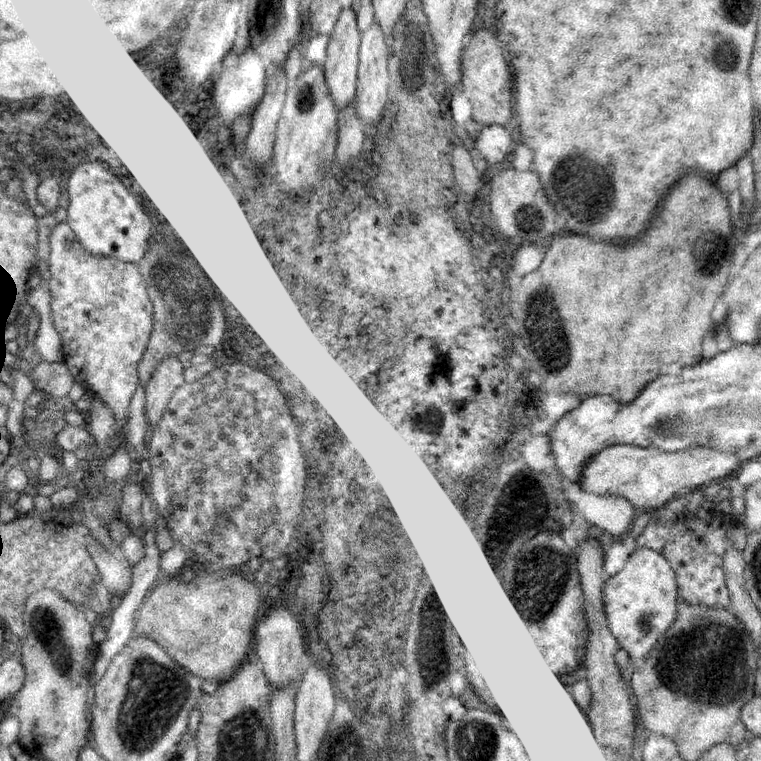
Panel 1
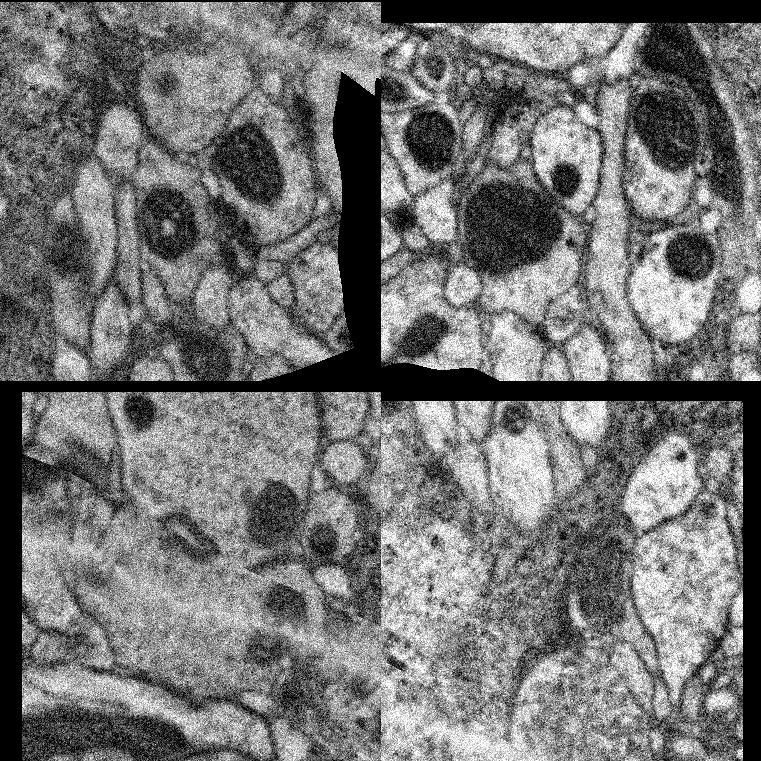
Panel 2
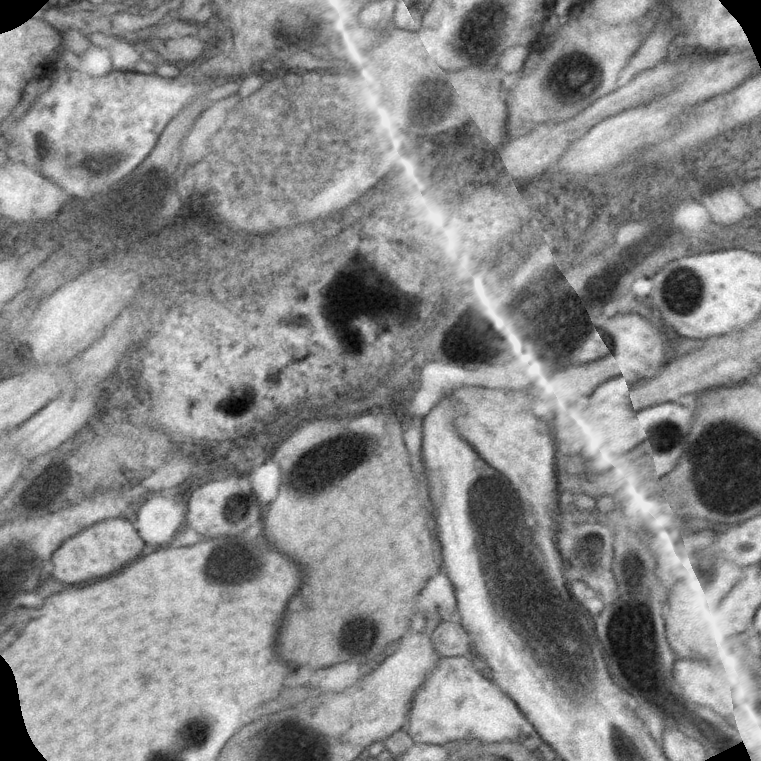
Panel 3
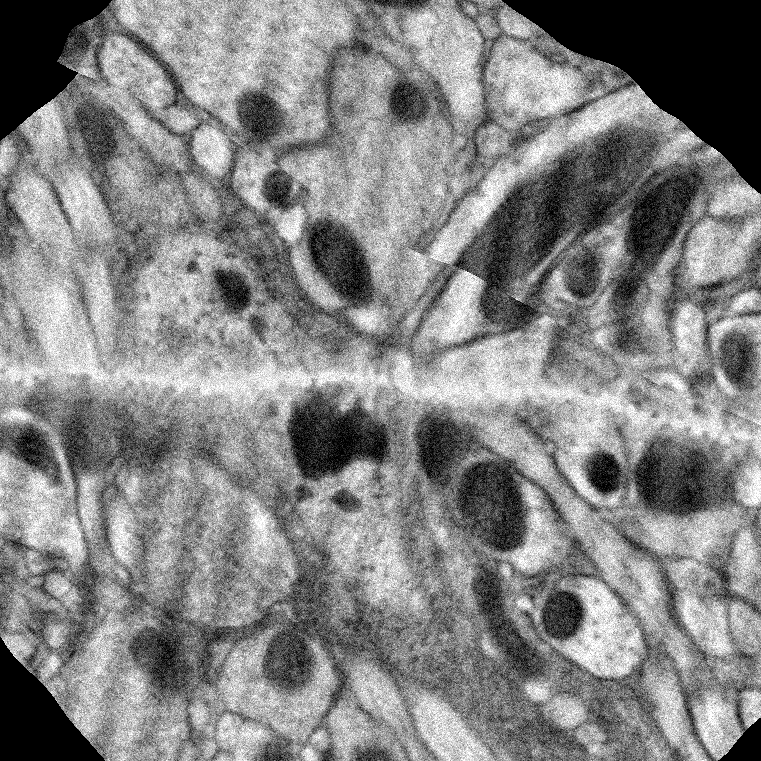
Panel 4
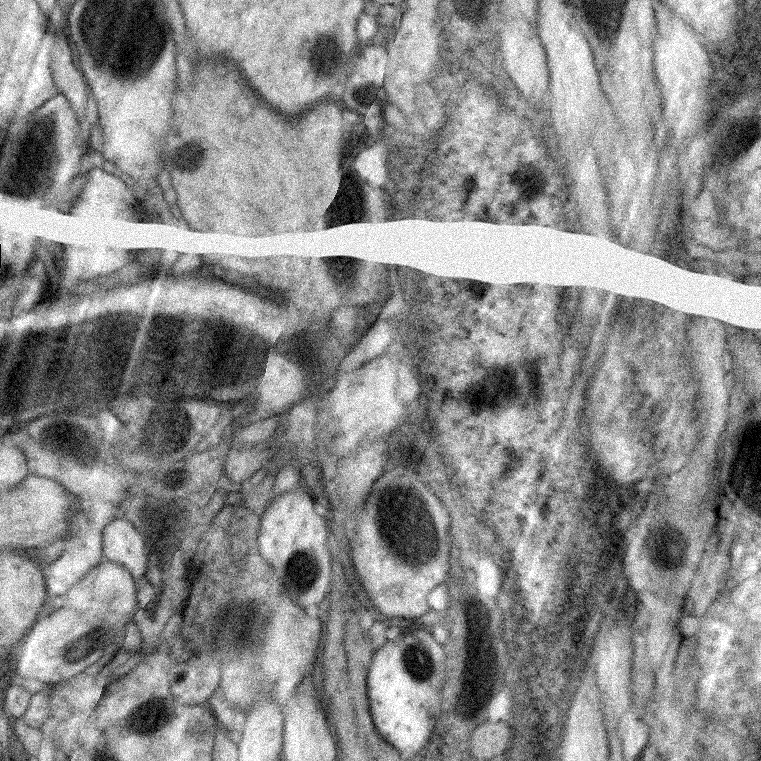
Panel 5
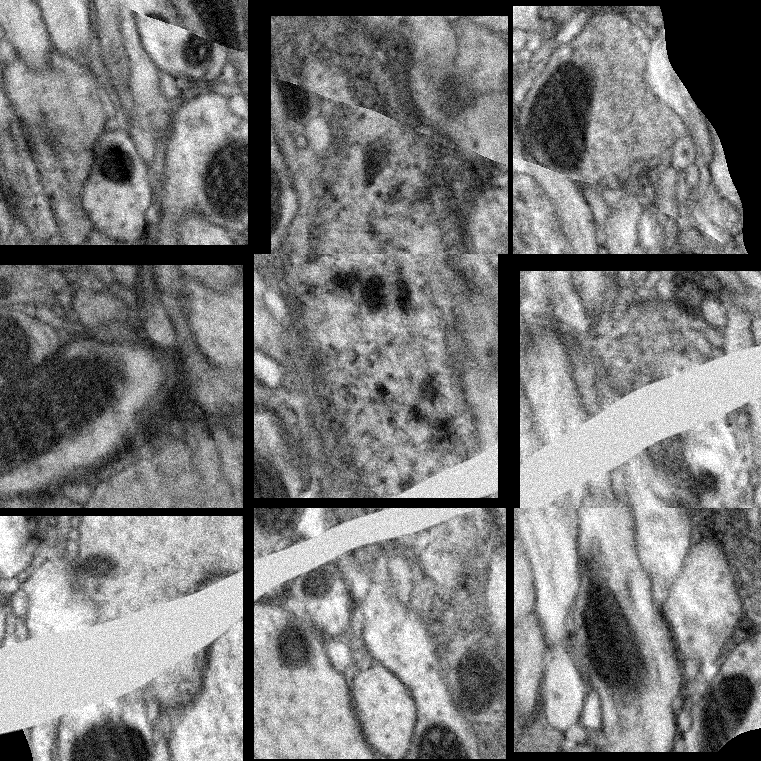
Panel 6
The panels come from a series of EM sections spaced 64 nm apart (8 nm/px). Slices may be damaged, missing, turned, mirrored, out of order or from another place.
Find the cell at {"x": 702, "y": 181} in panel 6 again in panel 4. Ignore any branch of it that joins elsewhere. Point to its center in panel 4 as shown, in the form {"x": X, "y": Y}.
{"x": 23, "y": 645}

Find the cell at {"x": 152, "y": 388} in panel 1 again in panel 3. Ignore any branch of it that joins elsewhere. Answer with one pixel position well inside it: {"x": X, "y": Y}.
{"x": 213, "y": 118}

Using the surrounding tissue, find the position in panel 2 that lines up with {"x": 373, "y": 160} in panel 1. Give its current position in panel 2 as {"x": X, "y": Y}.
{"x": 439, "y": 479}

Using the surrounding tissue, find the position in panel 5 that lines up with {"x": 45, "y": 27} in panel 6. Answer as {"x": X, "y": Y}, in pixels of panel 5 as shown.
{"x": 282, "y": 724}

